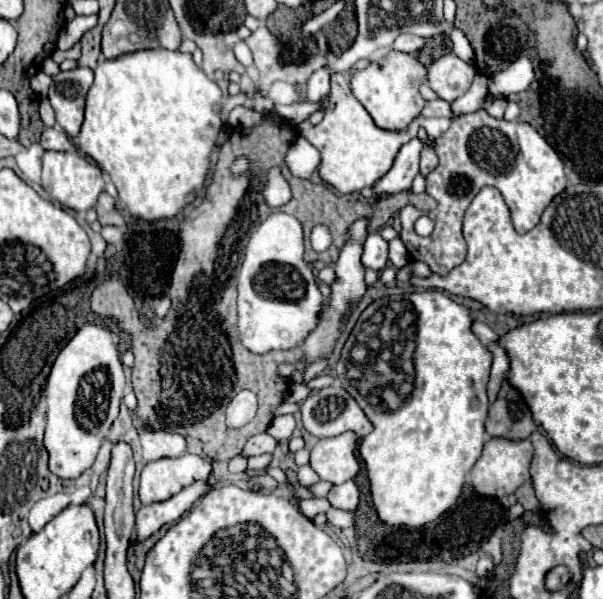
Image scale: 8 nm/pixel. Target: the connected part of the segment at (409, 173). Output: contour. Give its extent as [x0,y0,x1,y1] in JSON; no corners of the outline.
[373,137,435,195]

